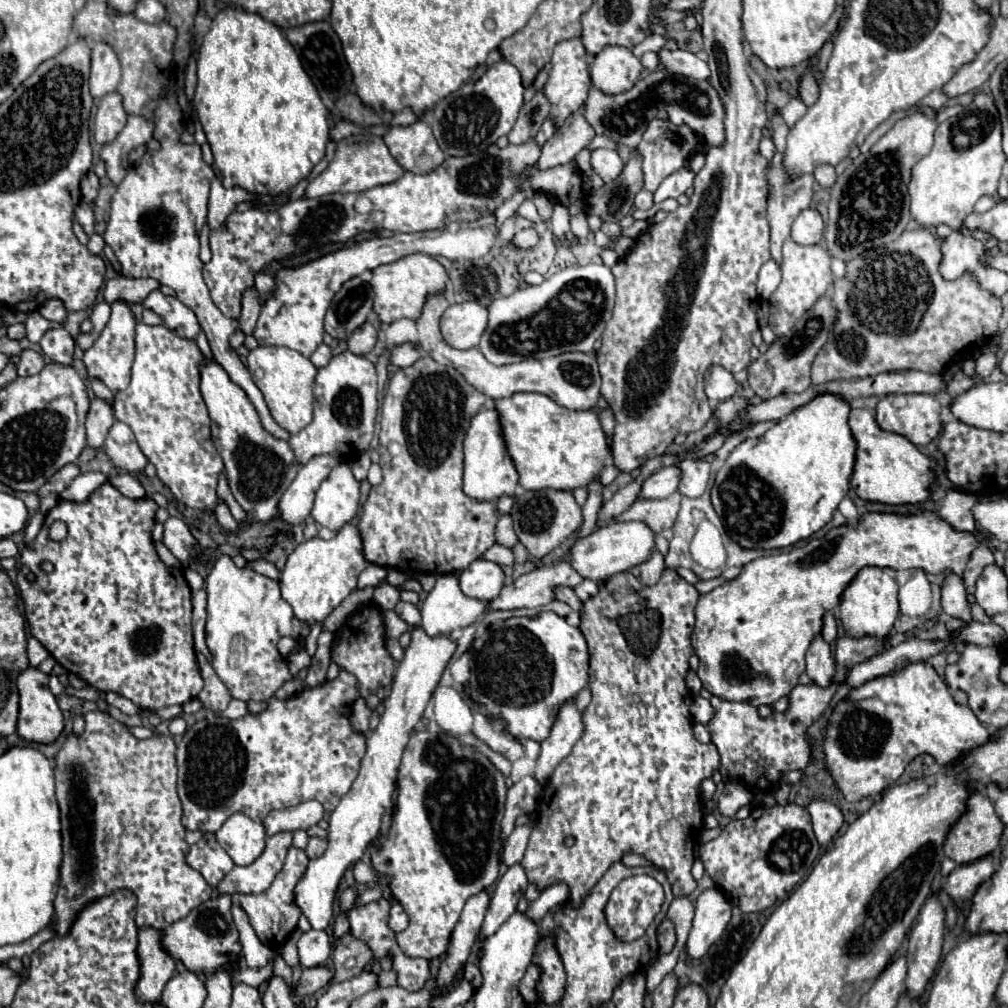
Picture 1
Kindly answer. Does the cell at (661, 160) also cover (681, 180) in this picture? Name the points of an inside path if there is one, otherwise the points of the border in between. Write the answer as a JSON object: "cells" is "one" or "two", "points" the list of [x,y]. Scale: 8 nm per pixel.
{"cells":"two","points":[[653,193],[657,191],[657,188],[667,176],[680,170],[683,166],[687,166]]}

